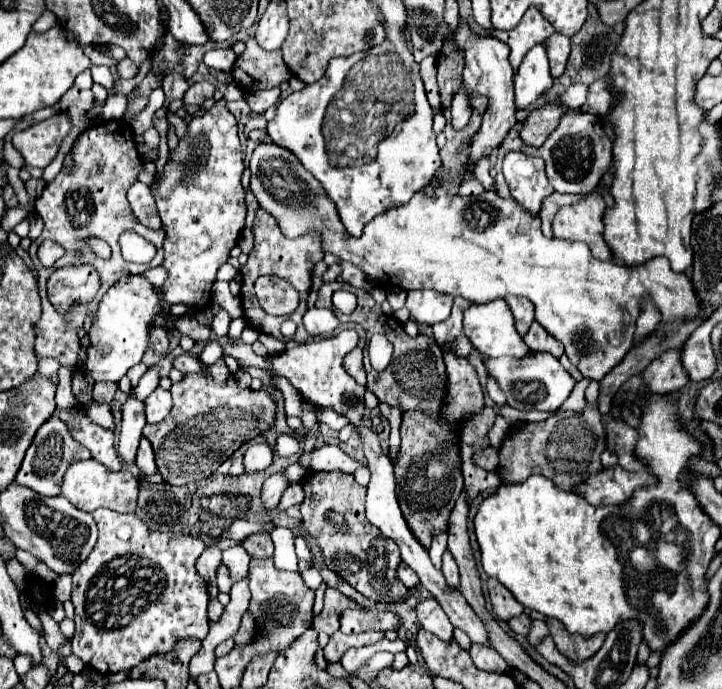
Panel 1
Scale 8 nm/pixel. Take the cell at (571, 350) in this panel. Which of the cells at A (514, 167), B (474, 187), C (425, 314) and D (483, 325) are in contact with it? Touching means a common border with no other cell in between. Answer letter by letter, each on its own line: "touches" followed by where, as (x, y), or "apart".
A: touches (523, 206)
B: touches (470, 196)
C: touches (432, 290)
D: touches (488, 302)

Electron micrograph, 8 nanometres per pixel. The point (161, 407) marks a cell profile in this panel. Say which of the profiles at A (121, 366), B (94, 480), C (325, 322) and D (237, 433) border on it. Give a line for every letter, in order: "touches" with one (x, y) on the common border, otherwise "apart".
A: apart
B: apart
C: apart
D: touches (167, 414)

